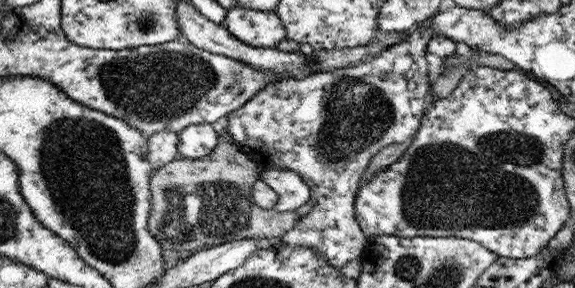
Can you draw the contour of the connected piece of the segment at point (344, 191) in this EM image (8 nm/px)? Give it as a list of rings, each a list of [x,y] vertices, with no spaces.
[[[428,18],[412,28],[403,43],[391,45],[388,50],[370,60],[330,72],[268,84],[242,108],[226,117],[227,130],[235,145],[239,146],[239,150],[252,163],[259,165],[261,171],[286,169],[298,173],[311,188],[311,197],[316,198],[316,206],[312,208],[312,212],[304,215],[296,221],[293,229],[284,233],[280,245],[311,246],[312,249],[319,250],[319,257],[326,257],[336,269],[342,269],[354,259],[358,260],[370,246],[356,215],[356,192],[361,187],[372,160],[384,148],[396,144],[411,144],[415,140],[416,133],[422,127],[422,119],[434,102],[429,94],[431,84],[426,62],[428,43],[434,36],[427,29],[431,21],[432,18]]]

